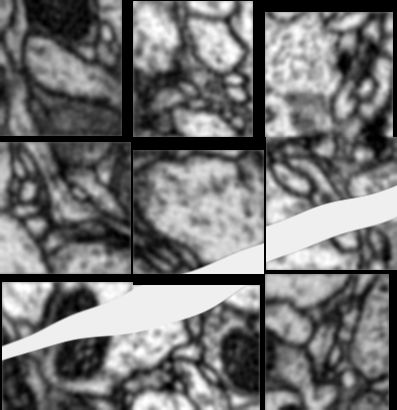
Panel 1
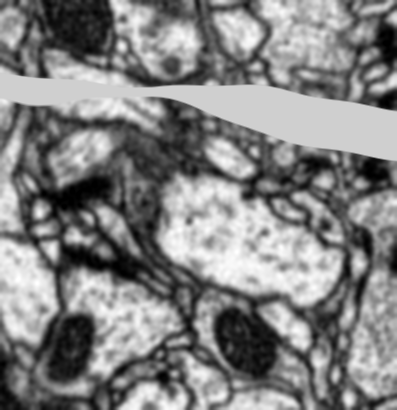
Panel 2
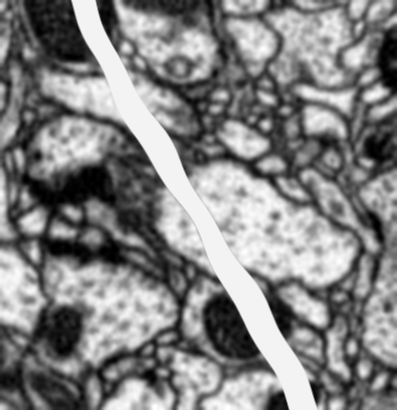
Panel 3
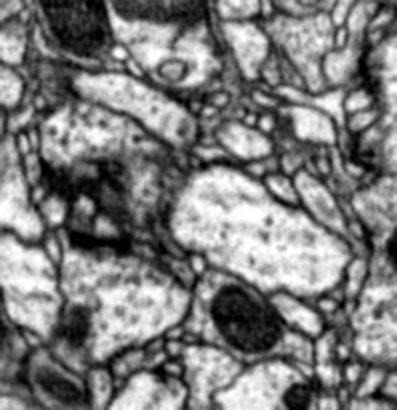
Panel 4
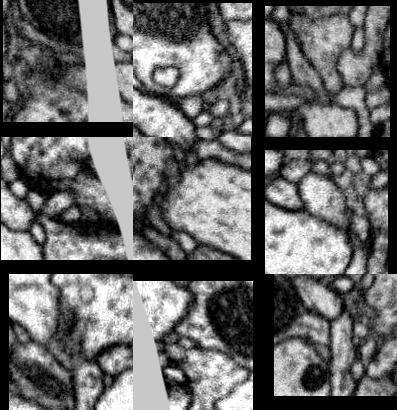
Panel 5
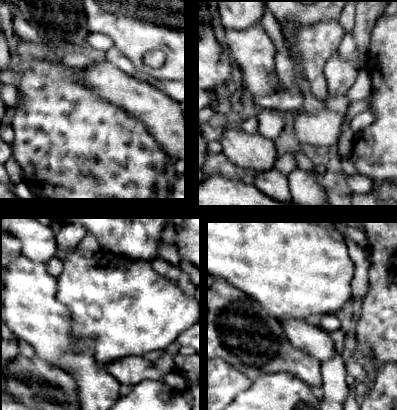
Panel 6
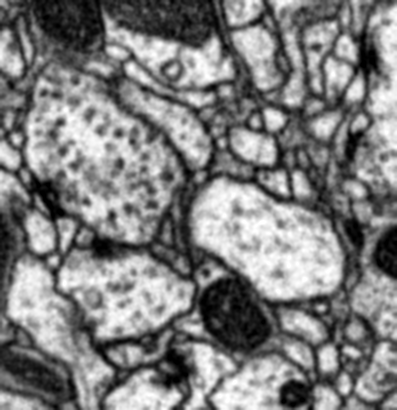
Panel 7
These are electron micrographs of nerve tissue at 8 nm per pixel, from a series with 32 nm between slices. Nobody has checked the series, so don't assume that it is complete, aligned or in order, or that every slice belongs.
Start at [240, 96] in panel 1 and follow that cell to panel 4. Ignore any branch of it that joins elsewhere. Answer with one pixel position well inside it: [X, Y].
[268, 102]

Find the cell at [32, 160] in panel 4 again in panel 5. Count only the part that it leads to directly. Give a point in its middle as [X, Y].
[11, 172]

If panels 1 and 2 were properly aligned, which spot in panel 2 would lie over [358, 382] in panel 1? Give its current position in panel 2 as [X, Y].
[359, 404]

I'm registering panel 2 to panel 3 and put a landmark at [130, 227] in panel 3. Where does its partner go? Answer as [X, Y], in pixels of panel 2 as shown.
[136, 240]

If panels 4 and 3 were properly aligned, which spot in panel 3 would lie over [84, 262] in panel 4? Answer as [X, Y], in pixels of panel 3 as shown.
[68, 267]

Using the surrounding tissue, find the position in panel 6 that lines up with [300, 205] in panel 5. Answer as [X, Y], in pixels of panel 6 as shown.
[292, 199]

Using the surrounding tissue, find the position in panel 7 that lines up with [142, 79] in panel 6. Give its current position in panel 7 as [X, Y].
[160, 92]

